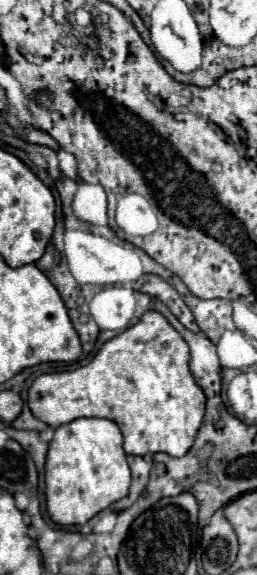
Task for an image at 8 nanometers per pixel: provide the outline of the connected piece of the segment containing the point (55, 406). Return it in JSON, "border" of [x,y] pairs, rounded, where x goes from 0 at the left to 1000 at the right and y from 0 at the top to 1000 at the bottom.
{"border":[[[564,543],[525,567],[416,591],[346,633],[261,647],[152,654],[113,675],[105,703],[128,723],[198,744],[230,744],[323,723],[416,727],[463,741],[486,765],[486,786],[525,793],[611,786],[689,797],[720,793],[798,723],[798,685],[735,643],[735,605],[619,543]]]}

